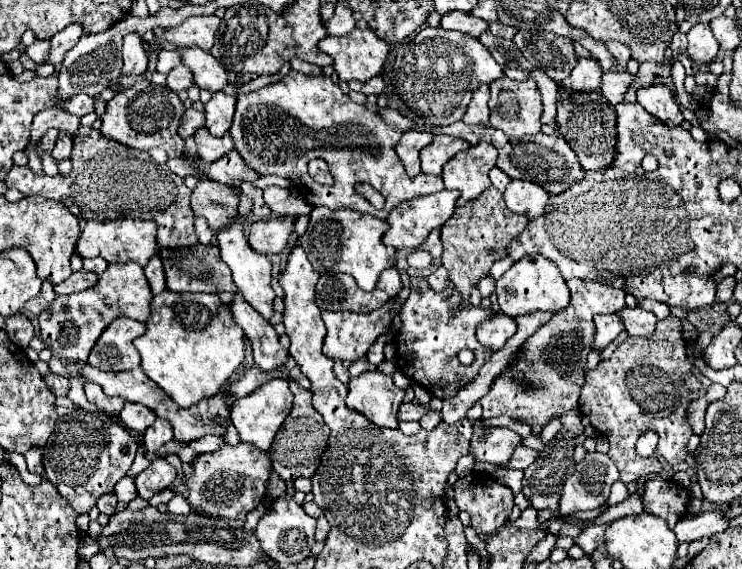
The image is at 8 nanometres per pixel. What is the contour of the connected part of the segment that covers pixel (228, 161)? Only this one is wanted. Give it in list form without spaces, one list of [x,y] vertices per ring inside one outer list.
[[[232,150],[230,154],[226,154],[222,160],[214,162],[214,164],[202,164],[202,160],[198,158],[196,160],[196,168],[208,172],[208,176],[216,182],[222,182],[222,184],[240,184],[242,180],[258,180],[260,174],[254,172],[246,162],[244,158]]]

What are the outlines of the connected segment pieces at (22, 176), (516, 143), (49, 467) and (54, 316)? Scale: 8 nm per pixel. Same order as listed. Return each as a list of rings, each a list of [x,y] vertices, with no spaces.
[[[80,126],[78,134],[74,138],[72,148],[72,172],[70,174],[34,174],[28,166],[12,166],[12,170],[6,176],[6,186],[16,188],[22,192],[22,196],[42,196],[48,200],[56,200],[64,204],[76,218],[84,220],[96,220],[96,222],[108,222],[118,218],[138,218],[138,220],[154,220],[158,224],[158,244],[162,248],[180,248],[180,246],[192,246],[198,242],[194,232],[194,212],[190,208],[190,194],[192,190],[186,188],[184,178],[176,176],[166,164],[158,164],[152,160],[148,152],[126,148],[124,144],[118,144],[116,140],[110,140],[102,136],[98,130],[90,126]]]
[[[378,108],[378,114],[380,114],[382,120],[386,120],[386,124],[390,128],[396,128],[400,132],[424,130],[424,132],[432,132],[432,134],[448,134],[448,136],[454,136],[454,138],[462,138],[468,144],[478,144],[478,140],[486,140],[498,150],[498,164],[496,166],[504,174],[508,174],[510,178],[522,178],[522,180],[530,180],[538,186],[544,186],[550,192],[550,196],[556,196],[556,194],[564,192],[568,186],[572,186],[574,182],[582,180],[582,166],[578,162],[578,156],[574,154],[574,150],[566,144],[566,140],[560,134],[546,136],[546,134],[538,132],[534,136],[524,136],[522,140],[510,140],[506,134],[502,134],[502,130],[486,128],[482,124],[468,126],[464,122],[454,122],[450,126],[426,128],[426,126],[414,126],[406,116],[402,116],[400,112],[394,112],[392,108]]]
[[[70,412],[58,418],[46,448],[42,450],[44,474],[78,514],[86,514],[102,494],[114,492],[116,480],[124,478],[130,470],[136,450],[136,440],[122,426],[102,422],[94,414]]]
[[[110,264],[98,284],[70,296],[58,296],[50,308],[40,312],[40,340],[66,362],[86,362],[100,332],[114,318],[126,316],[144,322],[150,314],[150,302],[152,292],[140,264]]]

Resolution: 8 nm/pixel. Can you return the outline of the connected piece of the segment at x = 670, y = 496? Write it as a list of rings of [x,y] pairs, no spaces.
[[[652,478],[644,486],[642,502],[646,512],[668,520],[668,528],[674,528],[676,522],[686,514],[689,498],[686,488],[671,480]]]

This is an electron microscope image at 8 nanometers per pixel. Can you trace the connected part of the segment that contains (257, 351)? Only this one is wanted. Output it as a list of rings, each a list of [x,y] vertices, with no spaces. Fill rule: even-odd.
[[[236,294],[236,300],[230,304],[230,308],[234,322],[244,328],[244,334],[252,344],[256,366],[264,372],[282,370],[288,360],[288,350],[280,346],[274,326],[266,322],[240,294]]]

